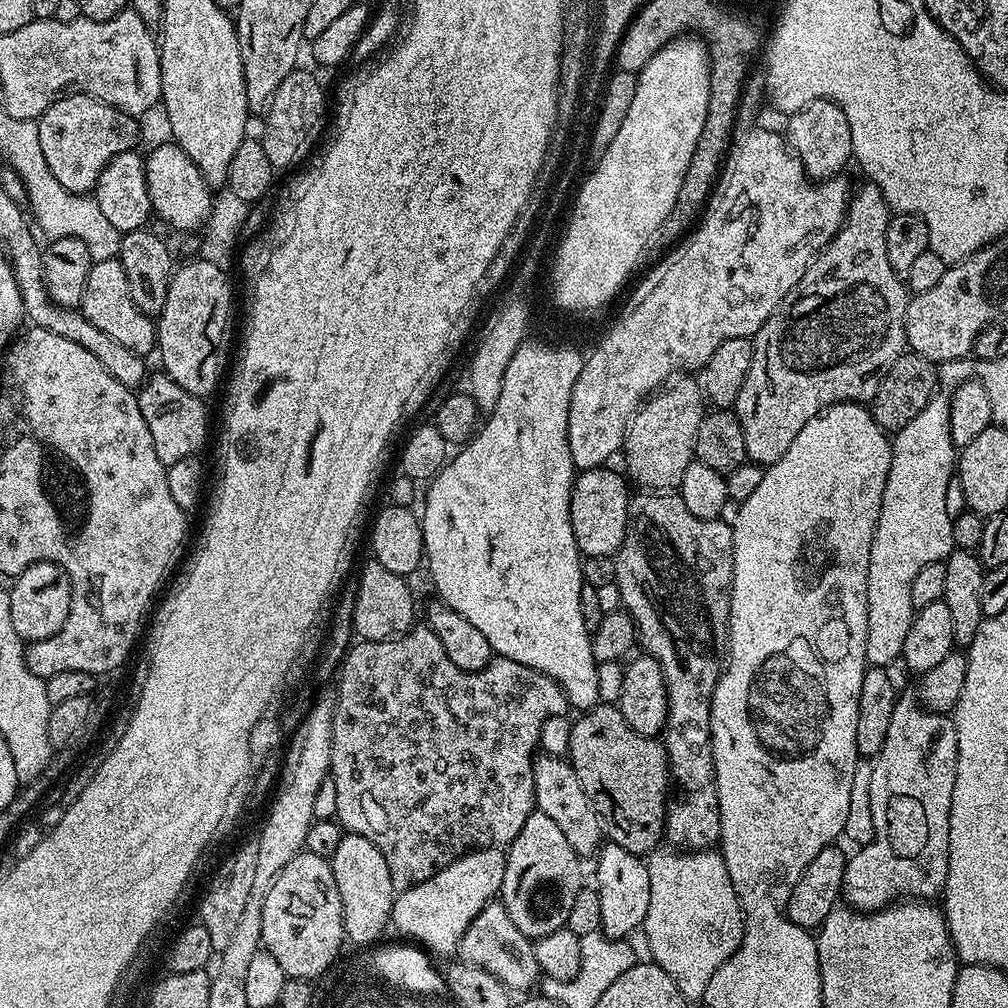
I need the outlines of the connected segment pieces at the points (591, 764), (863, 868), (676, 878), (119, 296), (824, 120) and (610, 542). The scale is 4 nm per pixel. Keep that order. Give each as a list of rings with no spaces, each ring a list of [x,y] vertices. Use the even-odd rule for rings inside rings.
[[[597,703],[596,707],[581,711],[577,716],[580,717],[572,720],[570,746],[566,756],[578,774],[578,782],[582,782],[582,790],[586,790],[590,802],[604,822],[607,839],[613,840],[618,847],[628,851],[625,853],[636,858],[651,853],[659,845],[656,843],[663,841],[666,836],[664,815],[668,813],[670,799],[668,749],[657,737],[635,732],[622,718],[620,709],[615,704]]]
[[[901,695],[894,706],[894,718],[890,718],[890,731],[886,733],[886,742],[882,750],[875,756],[872,773],[868,776],[868,812],[872,815],[873,840],[865,848],[848,856],[848,865],[844,871],[844,891],[842,900],[858,912],[876,912],[879,908],[886,908],[889,904],[901,898],[919,898],[928,902],[931,896],[939,897],[944,890],[944,883],[948,877],[948,863],[950,862],[950,806],[954,798],[954,782],[956,781],[956,763],[958,762],[958,734],[956,722],[951,715],[939,712],[929,712],[923,707],[915,695]]]
[[[653,851],[646,860],[650,870],[650,906],[646,906],[642,933],[652,955],[649,956],[651,963],[674,978],[674,986],[678,986],[684,1000],[700,1002],[706,994],[706,986],[710,986],[710,978],[714,978],[714,970],[718,970],[718,966],[722,966],[722,962],[729,960],[740,948],[740,940],[744,937],[744,912],[740,909],[738,894],[734,894],[726,862],[719,851],[660,851]]]
[[[119,259],[93,263],[90,274],[86,274],[86,290],[82,290],[79,310],[94,326],[110,334],[134,354],[148,358],[151,352],[153,355],[157,351],[156,324],[153,317],[138,310],[134,298],[130,298],[130,282],[126,282],[126,270]]]
[[[810,100],[808,101],[808,104],[806,106],[802,106],[799,110],[796,112],[791,113],[787,117],[788,120],[788,132],[786,131],[786,143],[791,149],[791,151],[796,153],[796,156],[798,157],[801,162],[804,163],[804,170],[808,173],[809,177],[813,181],[819,182],[821,180],[830,180],[836,177],[839,177],[841,175],[840,172],[844,168],[844,163],[847,162],[847,160],[851,161],[853,159],[852,154],[852,143],[850,142],[850,122],[846,122],[846,114],[836,105],[835,100]]]
[[[608,466],[585,468],[572,481],[570,522],[574,526],[576,544],[584,556],[615,557],[626,538],[629,481],[623,475],[620,477],[618,473],[611,472],[610,469]]]

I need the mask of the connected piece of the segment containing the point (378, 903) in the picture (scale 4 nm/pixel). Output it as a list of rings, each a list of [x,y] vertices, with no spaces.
[[[345,834],[338,842],[331,861],[334,882],[338,882],[338,898],[342,898],[343,916],[347,917],[348,931],[353,945],[375,945],[384,931],[389,931],[392,918],[392,902],[397,895],[395,886],[390,882],[390,866],[382,858],[382,850],[361,836]]]

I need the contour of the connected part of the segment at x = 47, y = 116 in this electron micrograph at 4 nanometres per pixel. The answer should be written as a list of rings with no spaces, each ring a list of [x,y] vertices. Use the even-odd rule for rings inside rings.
[[[65,94],[36,120],[39,145],[50,173],[68,191],[88,194],[93,191],[102,170],[115,156],[131,152],[140,136],[137,117],[87,94]]]

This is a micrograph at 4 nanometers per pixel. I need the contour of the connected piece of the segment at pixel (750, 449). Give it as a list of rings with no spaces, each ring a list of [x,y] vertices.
[[[864,182],[860,189],[851,193],[848,201],[848,212],[844,215],[844,225],[834,234],[834,238],[828,245],[818,253],[812,260],[812,265],[802,274],[798,286],[786,294],[786,298],[780,303],[780,308],[755,334],[752,346],[752,361],[750,362],[750,374],[746,374],[746,382],[742,382],[742,390],[738,390],[738,398],[734,405],[734,411],[738,422],[742,426],[742,438],[746,438],[746,454],[748,460],[753,464],[767,466],[778,462],[786,450],[798,438],[798,430],[810,422],[818,413],[823,412],[825,408],[832,407],[833,404],[854,404],[857,402],[870,402],[890,366],[898,362],[898,358],[904,355],[906,351],[906,341],[904,338],[904,315],[906,314],[906,305],[910,299],[910,293],[906,287],[905,281],[896,275],[896,271],[890,266],[890,258],[886,258],[886,230],[890,219],[890,209],[882,190],[871,182]]]

